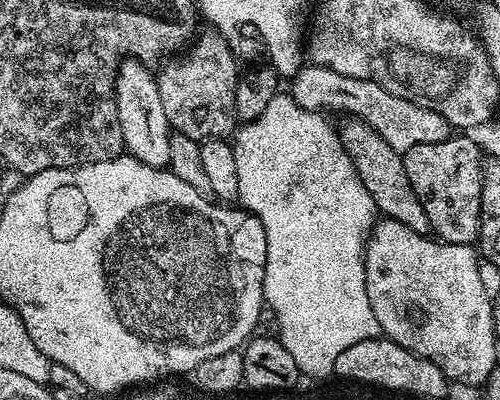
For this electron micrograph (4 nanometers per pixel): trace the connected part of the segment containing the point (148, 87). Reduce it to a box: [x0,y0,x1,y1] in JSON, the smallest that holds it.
[112,59,170,169]

